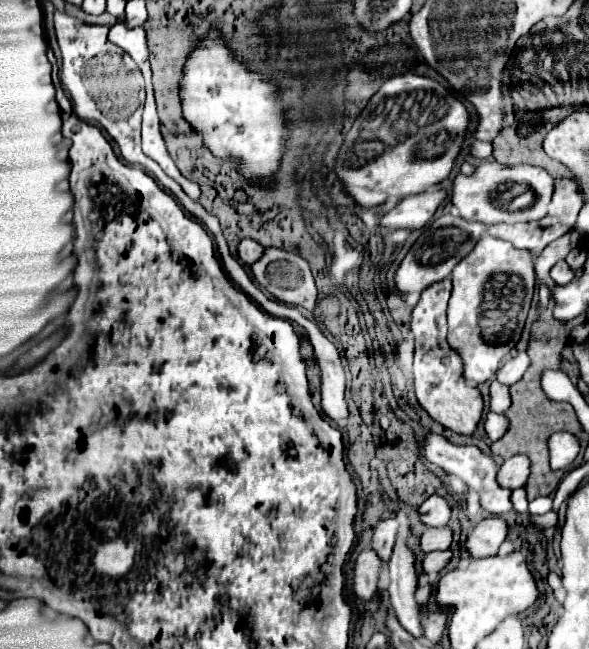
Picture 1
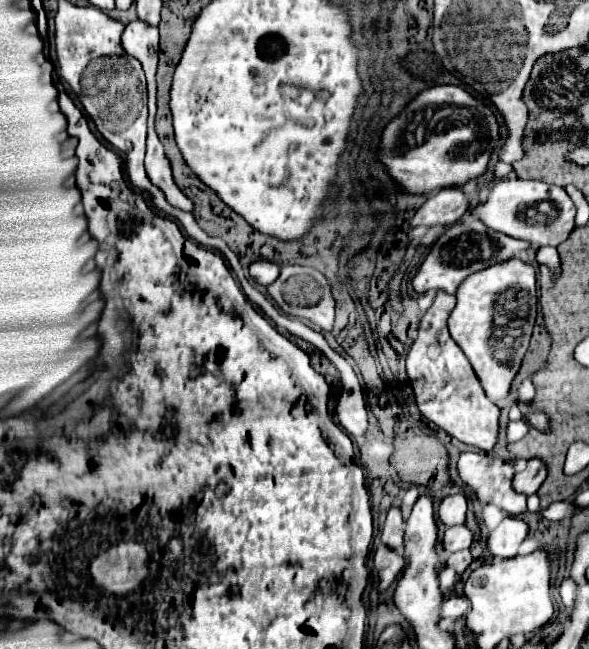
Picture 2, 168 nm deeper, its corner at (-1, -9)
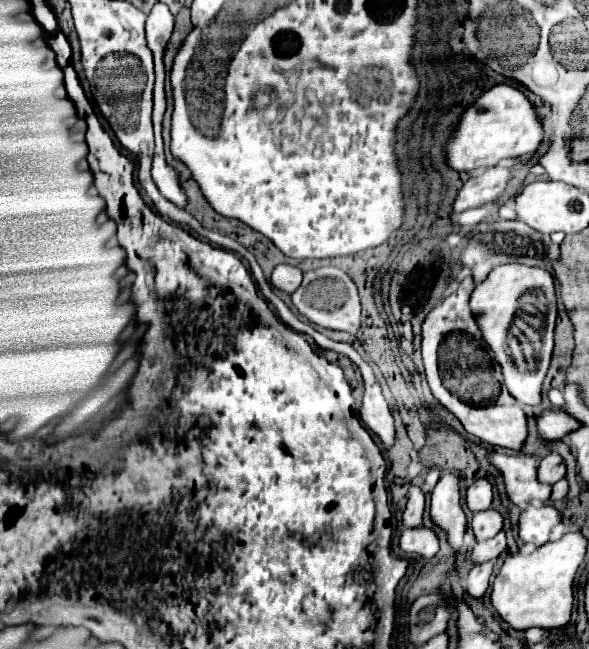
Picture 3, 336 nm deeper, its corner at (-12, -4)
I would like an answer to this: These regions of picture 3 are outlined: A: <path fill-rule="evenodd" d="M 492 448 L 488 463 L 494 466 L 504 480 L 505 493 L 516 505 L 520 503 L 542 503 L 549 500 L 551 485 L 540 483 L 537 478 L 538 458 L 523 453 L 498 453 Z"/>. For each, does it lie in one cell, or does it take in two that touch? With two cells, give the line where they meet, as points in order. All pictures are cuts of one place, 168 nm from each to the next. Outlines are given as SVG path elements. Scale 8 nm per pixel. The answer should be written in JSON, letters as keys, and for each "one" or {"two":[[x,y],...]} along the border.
{"A":"one"}

